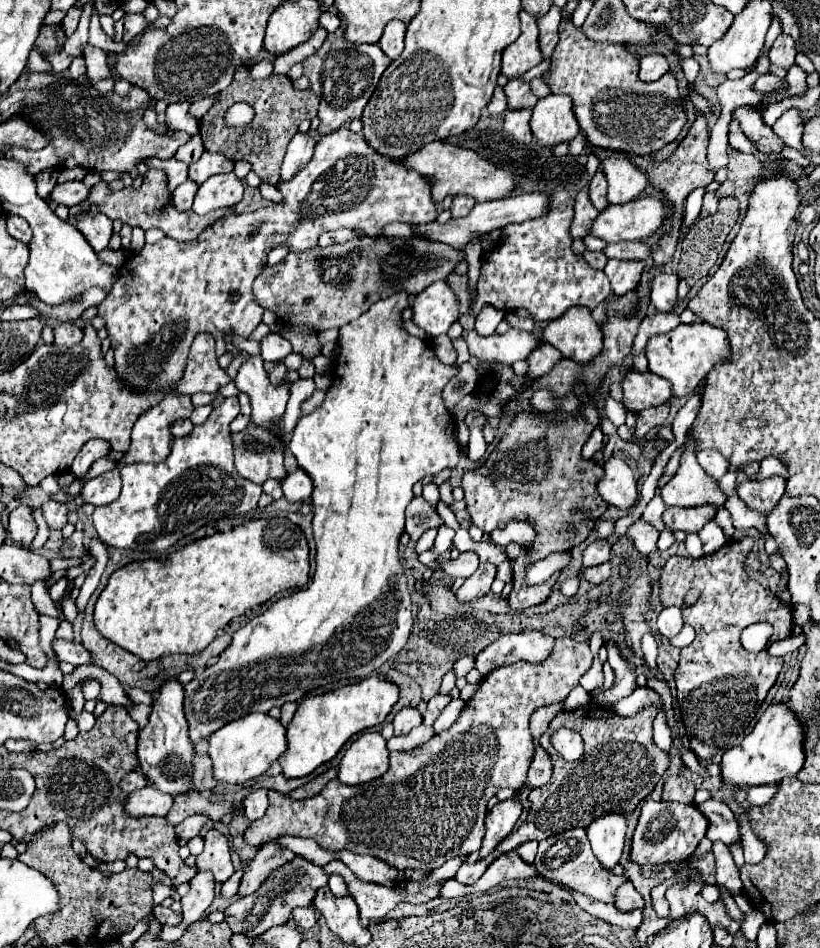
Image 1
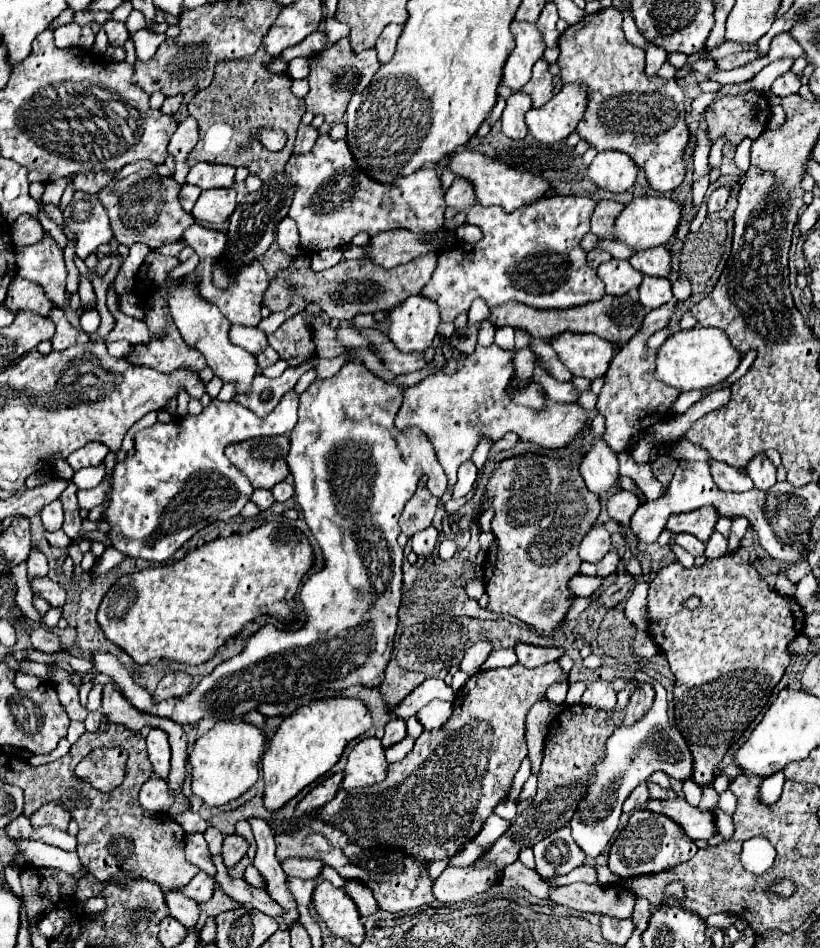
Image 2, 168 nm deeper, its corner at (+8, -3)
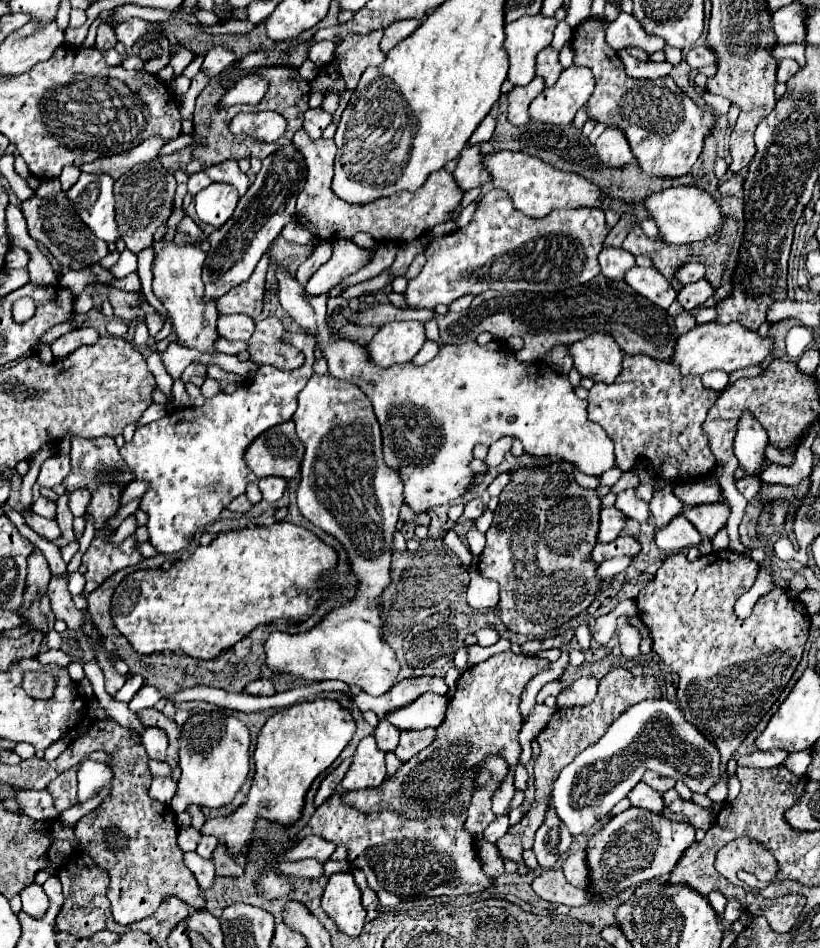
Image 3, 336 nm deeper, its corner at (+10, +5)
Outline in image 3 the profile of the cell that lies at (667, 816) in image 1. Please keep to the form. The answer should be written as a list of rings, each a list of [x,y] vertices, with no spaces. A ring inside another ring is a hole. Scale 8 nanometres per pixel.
[[[629,808],[611,818],[611,822],[591,836],[587,846],[587,864],[591,870],[593,894],[617,896],[641,882],[667,876],[679,856],[695,842],[695,828],[687,822],[669,820],[645,808]],[[627,854],[627,860],[617,860]]]

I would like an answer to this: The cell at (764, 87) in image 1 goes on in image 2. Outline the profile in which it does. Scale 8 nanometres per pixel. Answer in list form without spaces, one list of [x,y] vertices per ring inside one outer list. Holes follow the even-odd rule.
[[[789,70],[785,72],[783,76],[779,76],[775,82],[773,82],[773,94],[775,96],[789,96],[789,94],[797,94],[801,88],[801,82],[799,78]]]

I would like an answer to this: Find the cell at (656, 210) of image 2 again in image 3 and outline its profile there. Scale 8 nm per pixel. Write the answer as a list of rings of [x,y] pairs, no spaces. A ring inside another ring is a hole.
[[[673,186],[661,192],[653,192],[643,200],[643,206],[649,218],[657,224],[659,238],[667,244],[687,244],[695,240],[705,240],[707,236],[715,234],[723,224],[719,206],[713,202],[709,192],[699,190],[695,186]]]

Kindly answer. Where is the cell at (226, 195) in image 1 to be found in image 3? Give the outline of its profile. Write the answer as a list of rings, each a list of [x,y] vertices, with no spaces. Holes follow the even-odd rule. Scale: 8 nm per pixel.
[[[209,184],[195,196],[197,216],[201,222],[213,224],[219,228],[231,218],[237,206],[237,200],[239,200],[239,194],[229,184]]]

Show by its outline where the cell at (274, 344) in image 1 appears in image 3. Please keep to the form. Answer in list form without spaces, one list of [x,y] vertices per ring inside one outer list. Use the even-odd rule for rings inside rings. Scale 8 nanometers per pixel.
[[[231,314],[231,316],[221,316],[217,328],[219,336],[227,340],[249,340],[253,336],[255,322],[245,314]]]

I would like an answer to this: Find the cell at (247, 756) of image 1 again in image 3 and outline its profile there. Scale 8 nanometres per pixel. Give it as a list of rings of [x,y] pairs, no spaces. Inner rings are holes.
[[[203,712],[191,716],[183,726],[179,738],[179,768],[181,778],[177,792],[171,800],[171,808],[179,814],[185,812],[187,804],[221,808],[233,800],[249,774],[249,728],[223,712]]]

